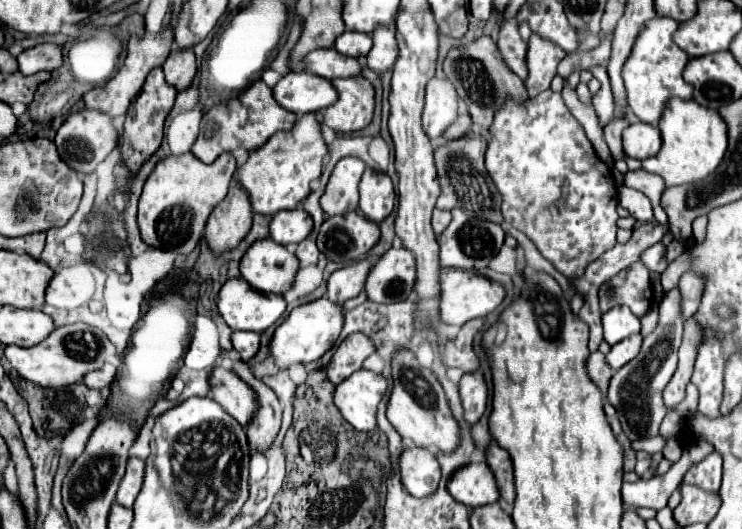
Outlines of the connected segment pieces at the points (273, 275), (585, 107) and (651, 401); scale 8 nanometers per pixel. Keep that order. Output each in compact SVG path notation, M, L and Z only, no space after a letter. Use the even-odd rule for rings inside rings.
M272 238L252 244L240 260L242 278L260 292L284 294L298 272L298 258Z
M568 84L564 86L562 96L564 96L564 102L566 102L568 110L572 112L572 116L582 124L582 128L584 128L588 140L592 142L596 154L600 156L600 160L610 166L612 154L608 150L608 144L604 142L604 128L602 128L602 124L598 120L598 114L594 110L594 106L592 104L582 104L580 98L574 94L574 90Z
M678 288L666 292L664 302L660 304L660 324L658 328L644 338L640 354L630 360L622 370L618 370L608 386L608 400L620 416L624 434L630 440L654 438L660 434L660 424L666 416L666 406L662 404L662 392L670 382L676 364L678 348L682 342L682 316L680 316L680 292Z

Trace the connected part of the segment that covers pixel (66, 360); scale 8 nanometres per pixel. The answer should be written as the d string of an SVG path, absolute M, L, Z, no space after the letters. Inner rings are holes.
M82 322L56 328L46 340L42 340L32 348L20 348L20 346L4 348L4 356L8 358L12 368L16 368L20 378L30 380L42 388L60 388L60 386L76 384L82 380L86 372L100 368L114 354L116 354L116 348L108 342L104 332Z

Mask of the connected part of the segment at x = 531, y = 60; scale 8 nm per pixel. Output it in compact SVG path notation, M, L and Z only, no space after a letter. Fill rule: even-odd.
M534 34L528 44L528 78L526 88L530 98L536 98L540 92L550 88L552 78L556 76L556 66L566 54L560 48L554 48L554 44L546 44L546 40L538 40Z

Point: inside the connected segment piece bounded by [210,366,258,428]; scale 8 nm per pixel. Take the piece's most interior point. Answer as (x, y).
(232, 392)

